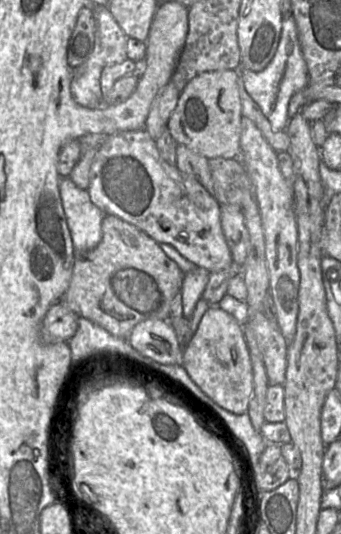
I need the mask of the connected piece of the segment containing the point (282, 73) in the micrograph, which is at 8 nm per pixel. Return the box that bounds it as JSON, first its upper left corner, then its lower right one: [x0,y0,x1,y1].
[239,16,308,130]

